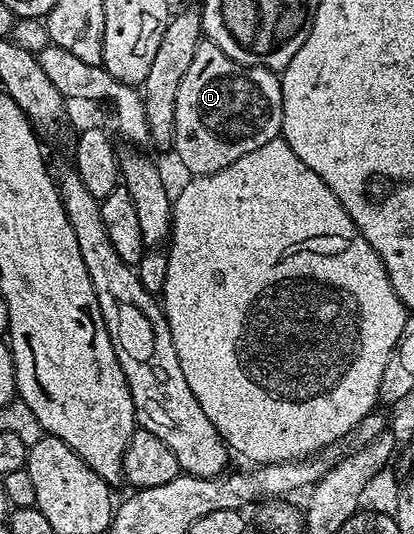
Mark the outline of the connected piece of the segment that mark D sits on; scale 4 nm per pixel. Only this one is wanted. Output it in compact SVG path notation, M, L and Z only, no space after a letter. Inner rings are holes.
M202 40L197 44L194 60L177 90L171 149L176 150L181 164L189 170L189 175L213 174L234 164L234 160L246 156L246 152L254 152L254 148L262 148L262 144L270 144L270 140L281 137L283 115L282 88L277 71L238 64L230 60L222 48Z

